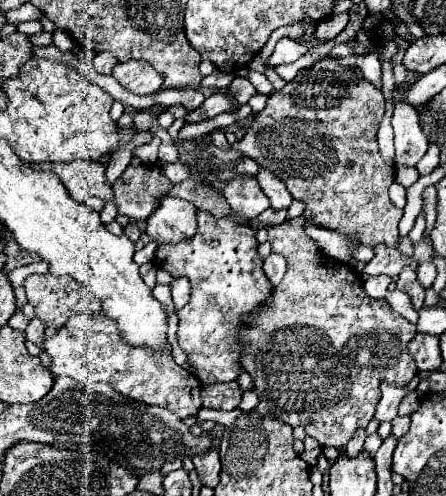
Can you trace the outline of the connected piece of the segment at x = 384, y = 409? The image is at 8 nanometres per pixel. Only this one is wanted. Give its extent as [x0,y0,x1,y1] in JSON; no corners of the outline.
[375,384,407,422]

